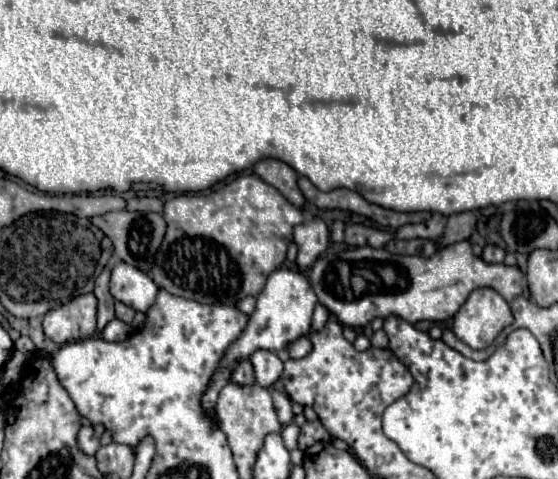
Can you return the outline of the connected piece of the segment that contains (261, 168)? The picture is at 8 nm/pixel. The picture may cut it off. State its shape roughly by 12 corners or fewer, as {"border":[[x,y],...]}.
{"border":[[265,158],[253,172],[275,186],[293,206],[305,206],[297,172],[285,162]]}

